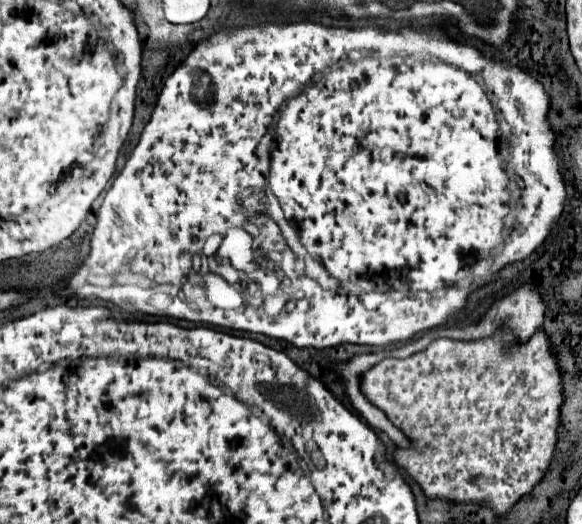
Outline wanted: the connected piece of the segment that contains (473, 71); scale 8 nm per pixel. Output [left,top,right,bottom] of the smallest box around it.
[62,22,566,348]

